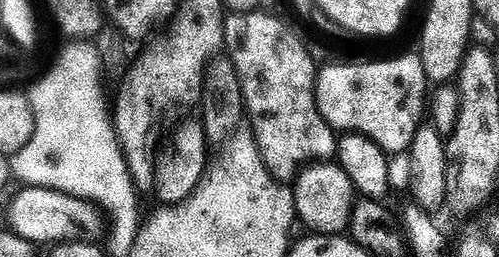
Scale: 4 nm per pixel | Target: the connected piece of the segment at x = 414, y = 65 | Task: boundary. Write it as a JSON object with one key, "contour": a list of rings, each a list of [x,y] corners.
{"contour":[[[414,53],[407,54],[404,58],[391,58],[388,62],[363,62],[360,66],[327,66],[318,71],[315,79],[315,102],[319,106],[319,111],[323,119],[331,125],[331,129],[336,132],[346,132],[349,134],[363,134],[369,140],[373,140],[380,146],[382,150],[387,151],[388,155],[394,156],[410,151],[413,140],[417,136],[420,126],[425,122],[425,111],[429,106],[429,83],[427,81],[427,73],[423,67],[423,61]]]}

